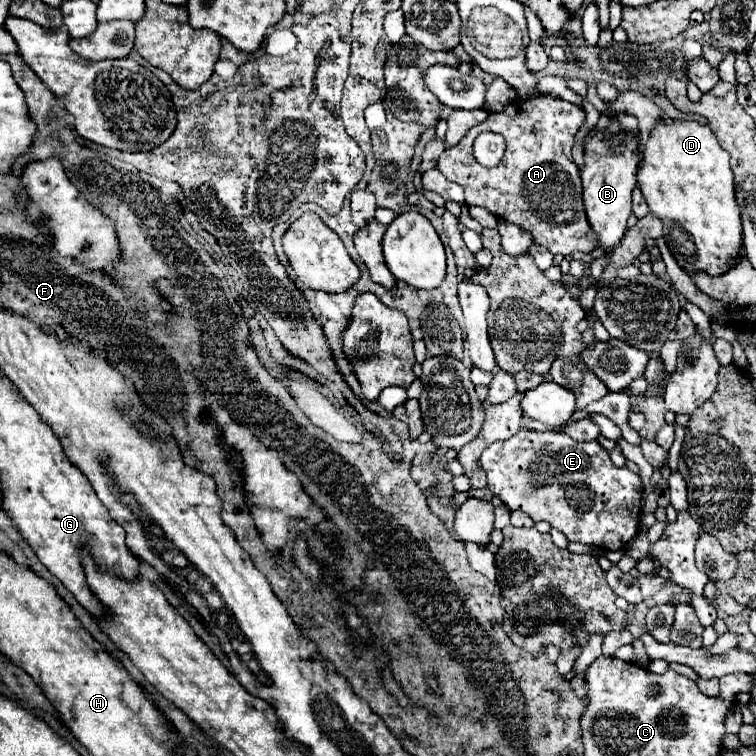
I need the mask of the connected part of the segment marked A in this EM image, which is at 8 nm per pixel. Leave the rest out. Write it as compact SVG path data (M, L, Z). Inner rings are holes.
M534 95L528 99L516 99L504 113L490 113L488 119L476 127L472 127L462 141L446 149L438 161L438 169L448 181L454 181L464 187L466 193L466 205L478 205L488 209L492 215L512 221L524 229L528 229L534 235L534 241L544 245L552 255L572 255L576 251L580 253L592 253L598 247L598 237L592 233L592 227L588 223L584 205L582 205L582 183L580 183L580 169L572 159L572 145L574 137L584 125L584 111L564 99L554 99L548 95ZM490 127L500 133L506 139L506 153L498 167L486 169L482 167L474 155L472 155L472 143L482 131L490 131Z

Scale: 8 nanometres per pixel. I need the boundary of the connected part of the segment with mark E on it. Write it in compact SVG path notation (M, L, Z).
M520 429L514 437L492 443L482 453L480 465L488 473L490 491L510 511L524 511L534 521L548 521L554 529L562 531L568 541L620 551L638 533L636 515L642 513L642 481L630 469L616 467L598 441L574 441L566 433Z

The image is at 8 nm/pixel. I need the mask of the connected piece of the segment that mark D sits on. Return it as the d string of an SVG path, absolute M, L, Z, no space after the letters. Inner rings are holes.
M660 121L646 143L638 185L650 211L662 219L666 245L684 271L704 271L710 277L718 277L742 257L742 221L734 197L730 155L720 147L708 125Z

